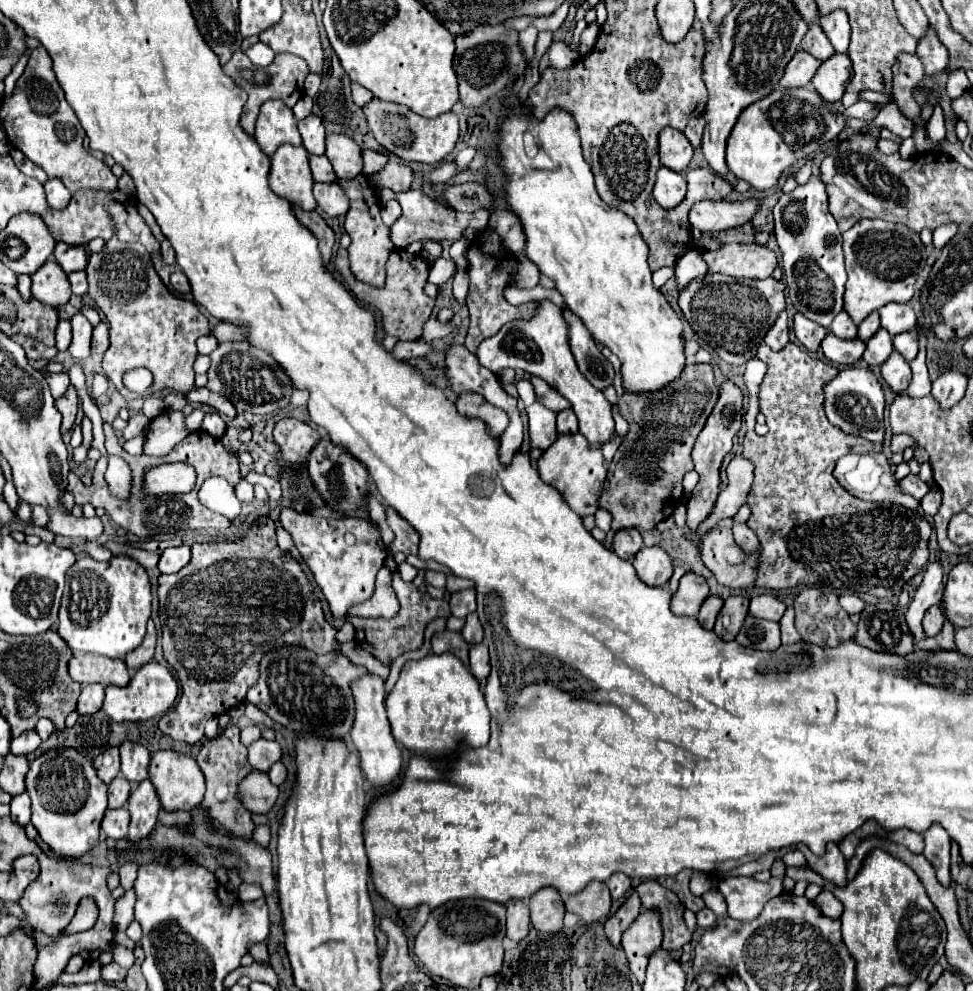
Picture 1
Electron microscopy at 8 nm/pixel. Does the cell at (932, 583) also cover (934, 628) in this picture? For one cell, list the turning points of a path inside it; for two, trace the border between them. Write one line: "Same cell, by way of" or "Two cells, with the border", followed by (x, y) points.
Two cells, with the border (927, 638), (926, 634), (924, 633), (924, 628), (922, 627), (924, 615), (930, 607), (933, 607), (934, 605), (940, 605)

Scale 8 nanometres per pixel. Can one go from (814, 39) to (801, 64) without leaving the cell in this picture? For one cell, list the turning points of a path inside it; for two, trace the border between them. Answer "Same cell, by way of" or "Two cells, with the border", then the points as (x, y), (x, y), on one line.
Two cells, with the border (800, 48), (810, 53), (810, 55), (813, 55), (818, 61), (821, 62)

